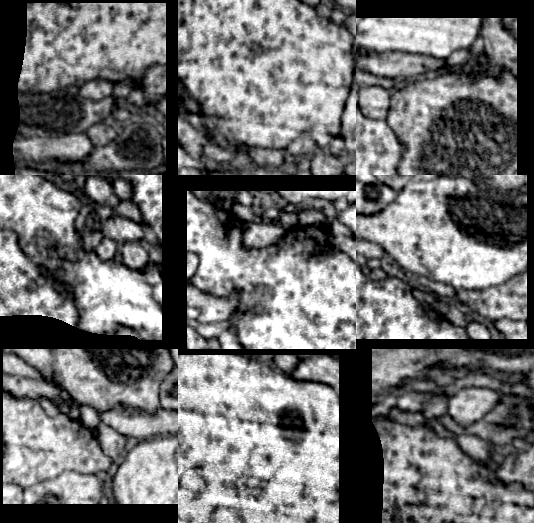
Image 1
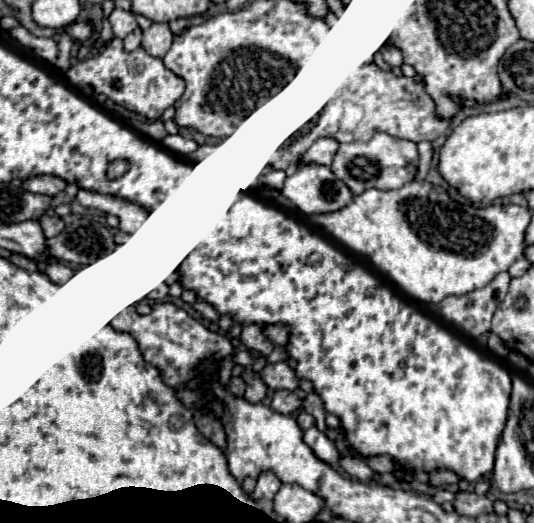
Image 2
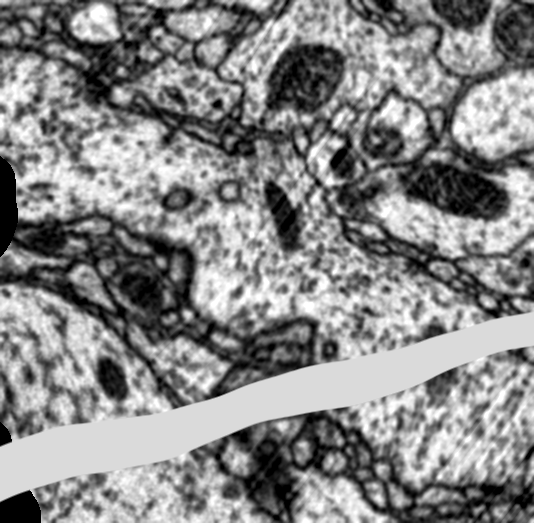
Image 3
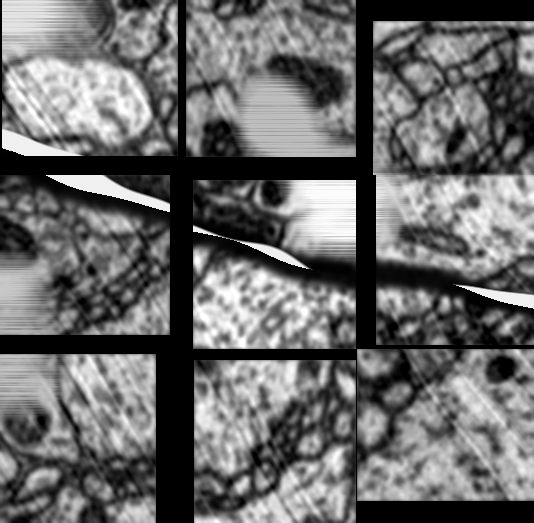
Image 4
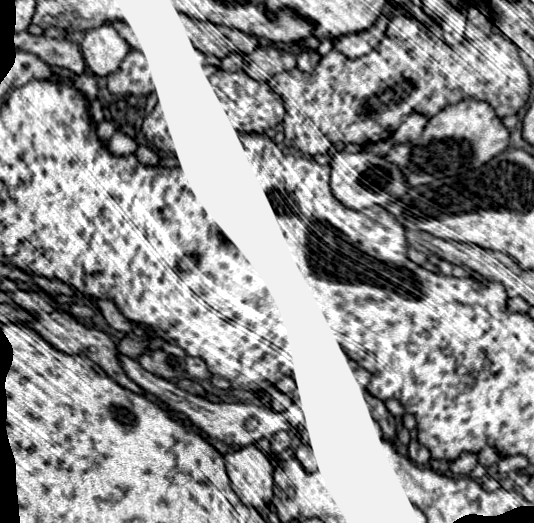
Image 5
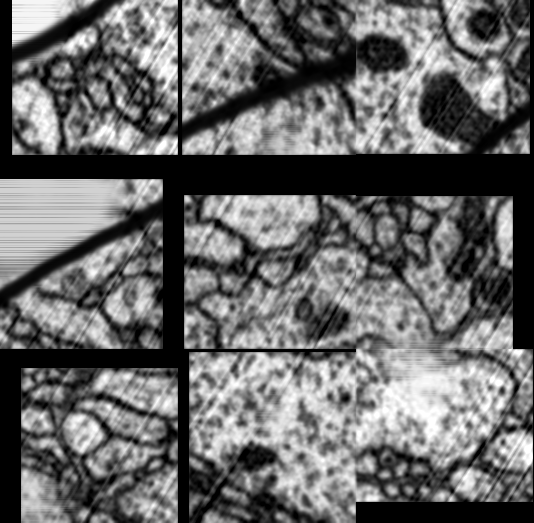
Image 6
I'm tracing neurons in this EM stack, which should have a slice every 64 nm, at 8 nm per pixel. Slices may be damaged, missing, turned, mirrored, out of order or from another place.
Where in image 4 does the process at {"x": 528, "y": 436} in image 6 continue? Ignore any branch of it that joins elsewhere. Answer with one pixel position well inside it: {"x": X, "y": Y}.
{"x": 53, "y": 439}

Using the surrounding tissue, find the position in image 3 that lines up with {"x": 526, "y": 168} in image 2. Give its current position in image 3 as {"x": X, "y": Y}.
{"x": 531, "y": 130}

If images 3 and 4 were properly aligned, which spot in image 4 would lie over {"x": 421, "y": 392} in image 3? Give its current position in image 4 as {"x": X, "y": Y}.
{"x": 228, "y": 377}

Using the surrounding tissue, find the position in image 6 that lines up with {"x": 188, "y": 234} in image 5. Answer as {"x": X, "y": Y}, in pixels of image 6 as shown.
{"x": 351, "y": 423}

